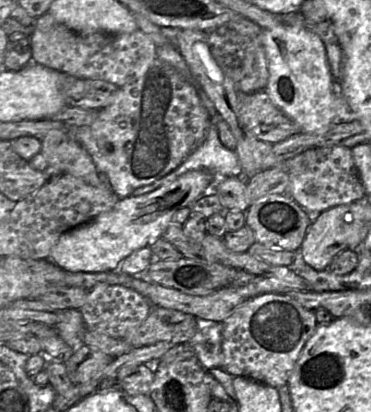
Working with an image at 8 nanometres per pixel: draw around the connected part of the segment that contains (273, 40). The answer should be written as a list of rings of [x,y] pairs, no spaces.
[[[279,26],[263,29],[263,34],[269,74],[264,91],[270,101],[294,121],[302,133],[319,135],[328,131],[333,125],[355,119],[333,79],[325,44],[316,33],[303,26]]]

